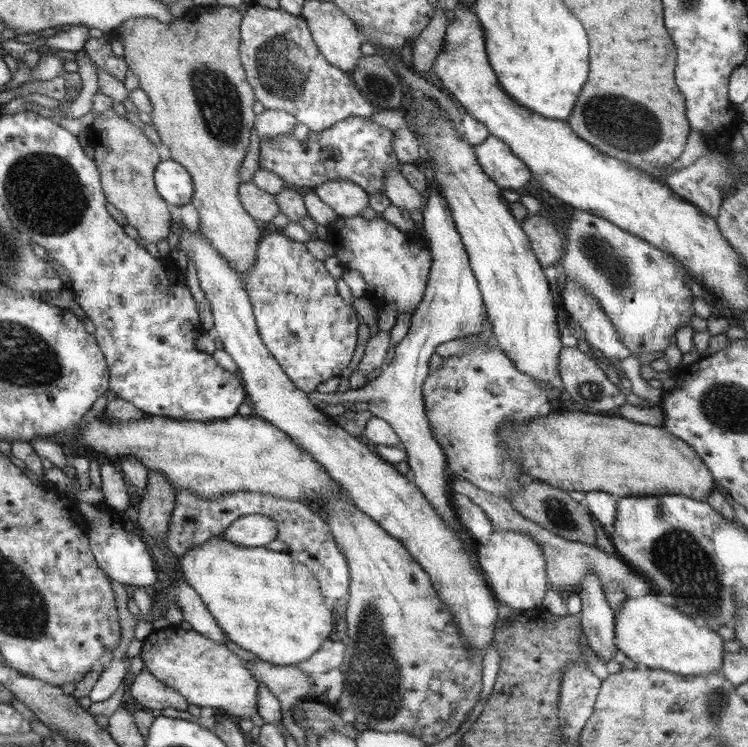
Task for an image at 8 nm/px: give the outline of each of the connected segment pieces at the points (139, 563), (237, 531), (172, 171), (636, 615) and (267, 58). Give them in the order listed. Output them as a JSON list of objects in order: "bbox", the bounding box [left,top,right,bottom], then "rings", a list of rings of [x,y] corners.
[{"bbox":[78,502,158,586],"rings":[[[78,502],[82,516],[90,520],[90,545],[97,557],[98,565],[109,574],[112,580],[130,586],[153,586],[158,580],[155,568],[152,568],[152,558],[148,554],[147,542],[140,538],[140,533],[130,534],[120,524],[121,512],[112,507],[98,507],[98,505]]]},{"bbox":[222,514,277,548],"rings":[[[248,514],[238,517],[230,526],[224,529],[222,537],[233,544],[245,548],[266,547],[269,542],[277,539],[277,522],[270,516]]]},{"bbox":[153,159,193,207],"rings":[[[172,159],[161,160],[153,178],[156,191],[169,205],[182,207],[190,204],[190,198],[193,198],[192,180],[185,165]]]},{"bbox":[614,591,725,676],"rings":[[[651,591],[636,598],[628,595],[623,608],[617,612],[614,628],[616,648],[639,666],[677,673],[681,676],[721,673],[720,668],[725,658],[724,639],[717,631],[702,627],[685,613],[662,604],[658,600],[658,595]]]},{"bbox":[241,4,378,133],"rings":[[[258,4],[243,7],[244,18],[241,20],[241,64],[245,68],[248,82],[252,86],[255,100],[258,100],[264,109],[280,110],[295,116],[297,123],[302,123],[310,129],[310,133],[326,131],[334,124],[352,116],[370,118],[377,114],[378,109],[372,105],[354,85],[350,74],[330,64],[330,61],[320,54],[316,48],[313,33],[310,32],[308,21],[299,16],[292,16],[284,10],[268,10]]]}]

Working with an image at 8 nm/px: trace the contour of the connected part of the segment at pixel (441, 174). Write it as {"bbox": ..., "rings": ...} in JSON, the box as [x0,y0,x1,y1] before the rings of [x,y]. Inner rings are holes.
{"bbox":[406,87,562,383],"rings":[[[411,87],[406,93],[407,95],[412,97],[412,107],[422,110],[416,112],[412,118],[414,124],[418,126],[416,132],[422,136],[422,144],[424,144],[422,156],[428,164],[427,167],[434,172],[434,180],[440,184],[437,190],[445,199],[452,218],[454,218],[456,230],[468,253],[470,266],[476,277],[486,309],[490,331],[502,352],[505,352],[506,356],[509,356],[523,373],[546,383],[550,378],[558,376],[558,356],[561,356],[562,342],[558,336],[558,326],[556,326],[554,296],[550,292],[548,280],[544,278],[544,270],[540,266],[540,261],[533,248],[530,248],[529,235],[522,230],[521,222],[514,218],[508,202],[502,198],[501,185],[497,185],[485,173],[482,165],[478,163],[473,144],[465,141],[465,138],[458,134],[454,122],[450,120],[446,111],[438,106],[438,102],[434,98],[423,95]]]}

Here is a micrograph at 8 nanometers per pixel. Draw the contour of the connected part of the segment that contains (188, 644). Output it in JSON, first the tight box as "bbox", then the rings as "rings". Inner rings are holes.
{"bbox":[139,626,264,731],"rings":[[[168,626],[159,630],[154,630],[142,641],[142,648],[139,654],[145,668],[153,674],[157,680],[170,685],[170,688],[177,689],[186,697],[189,704],[202,708],[214,708],[217,714],[232,716],[235,720],[246,719],[254,722],[256,731],[263,724],[264,718],[258,713],[258,682],[254,679],[253,673],[249,670],[245,660],[229,650],[225,644],[218,644],[216,640],[210,640],[202,633],[194,629],[184,630],[180,626]]]}

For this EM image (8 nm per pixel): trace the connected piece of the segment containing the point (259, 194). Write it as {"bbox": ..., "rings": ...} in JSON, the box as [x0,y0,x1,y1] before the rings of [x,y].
{"bbox":[240,181,280,223],"rings":[[[252,181],[242,182],[240,186],[241,204],[249,211],[259,223],[270,222],[280,211],[276,197],[264,189],[258,188],[258,185]]]}

